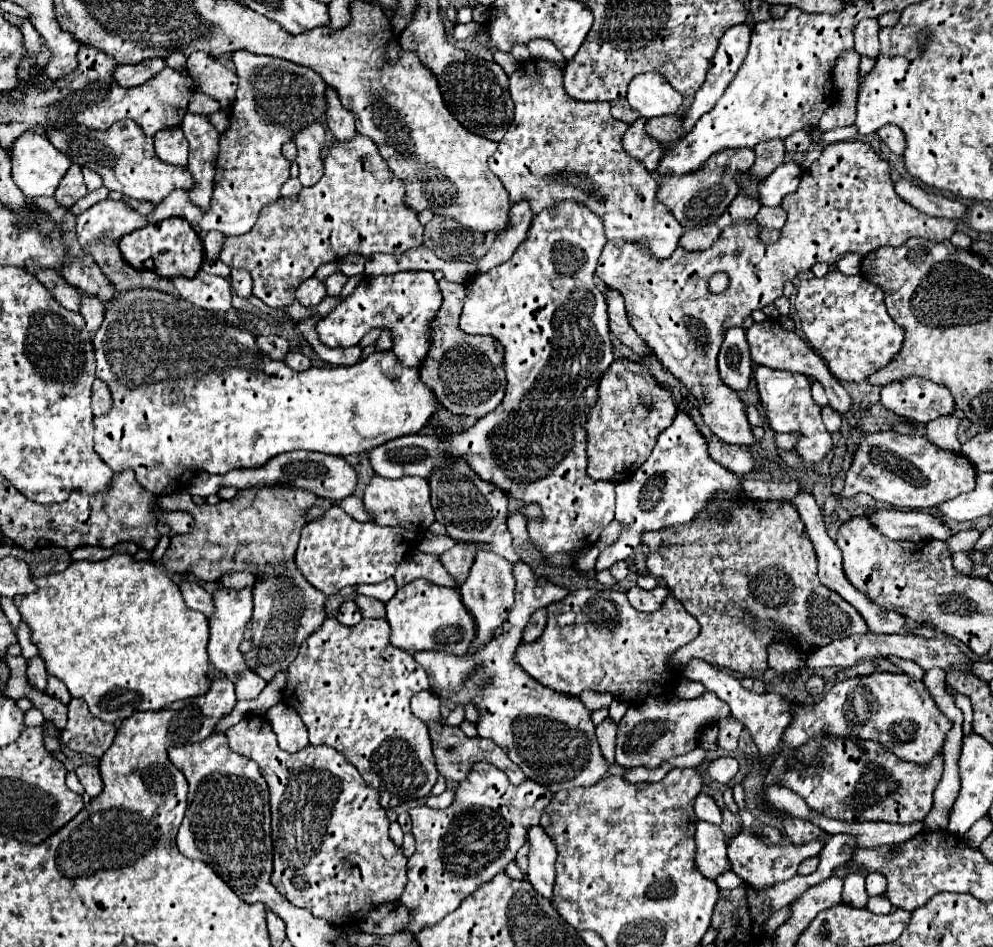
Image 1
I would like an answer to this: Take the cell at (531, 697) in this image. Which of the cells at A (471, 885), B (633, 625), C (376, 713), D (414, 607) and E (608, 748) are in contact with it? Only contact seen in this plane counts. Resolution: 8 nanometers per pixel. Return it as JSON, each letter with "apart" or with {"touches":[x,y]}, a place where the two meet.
{"A":{"touches":[540,784]},"B":{"touches":[538,680]},"C":{"touches":[422,668]},"D":{"touches":[441,651]},"E":{"touches":[599,748]}}

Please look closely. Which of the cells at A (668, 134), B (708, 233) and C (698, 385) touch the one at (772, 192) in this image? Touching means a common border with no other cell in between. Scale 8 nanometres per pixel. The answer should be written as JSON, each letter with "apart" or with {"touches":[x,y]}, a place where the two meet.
{"A":"apart","B":"apart","C":{"touches":[795,190]}}

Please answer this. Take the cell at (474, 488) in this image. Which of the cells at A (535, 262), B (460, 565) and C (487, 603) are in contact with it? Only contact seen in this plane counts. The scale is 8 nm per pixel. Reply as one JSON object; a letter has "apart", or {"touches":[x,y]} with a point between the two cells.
{"A":{"touches":[473,471]},"B":{"touches":[463,541]},"C":{"touches":[500,556]}}

